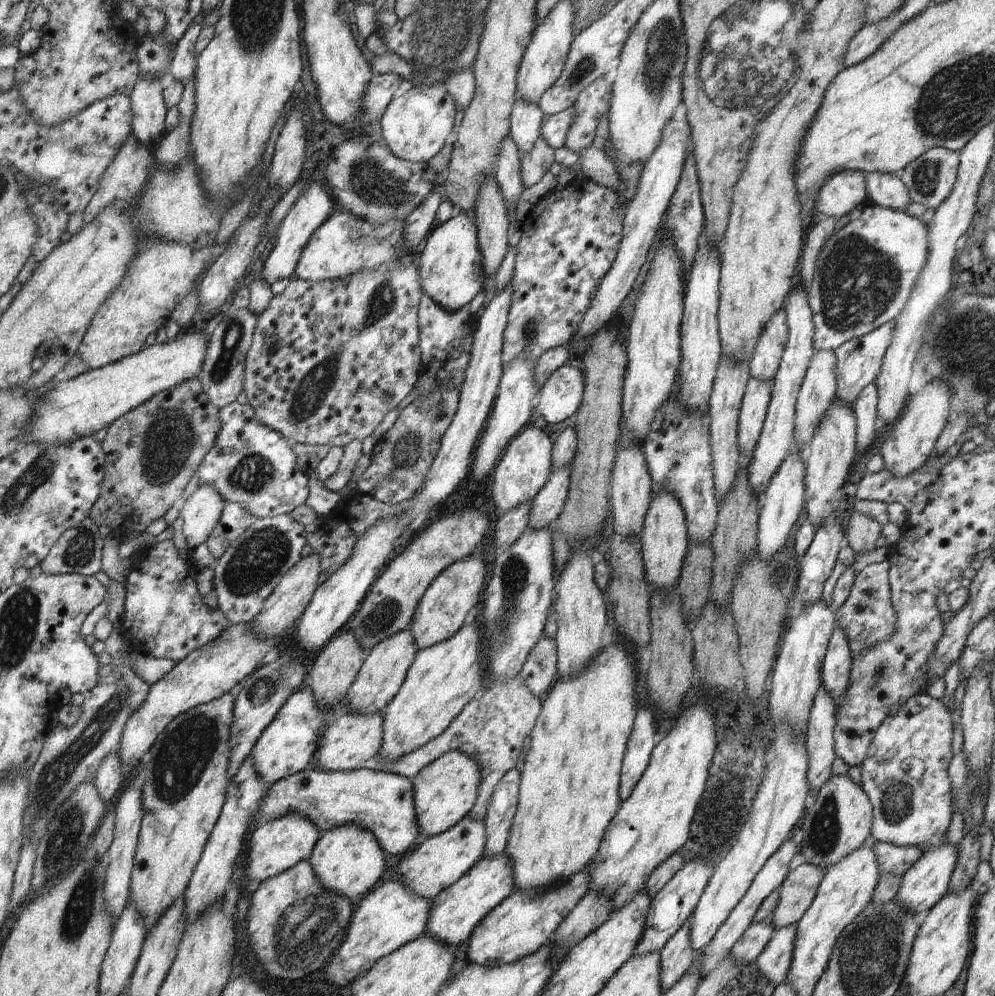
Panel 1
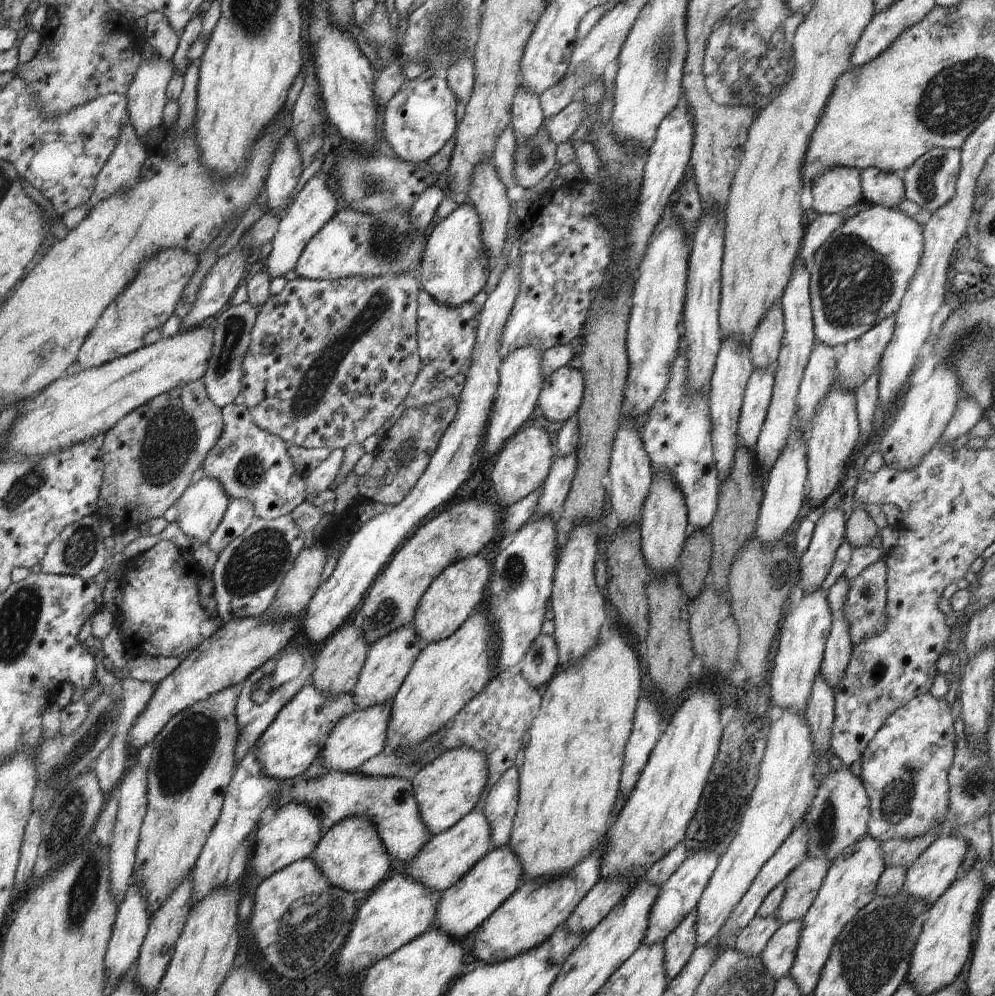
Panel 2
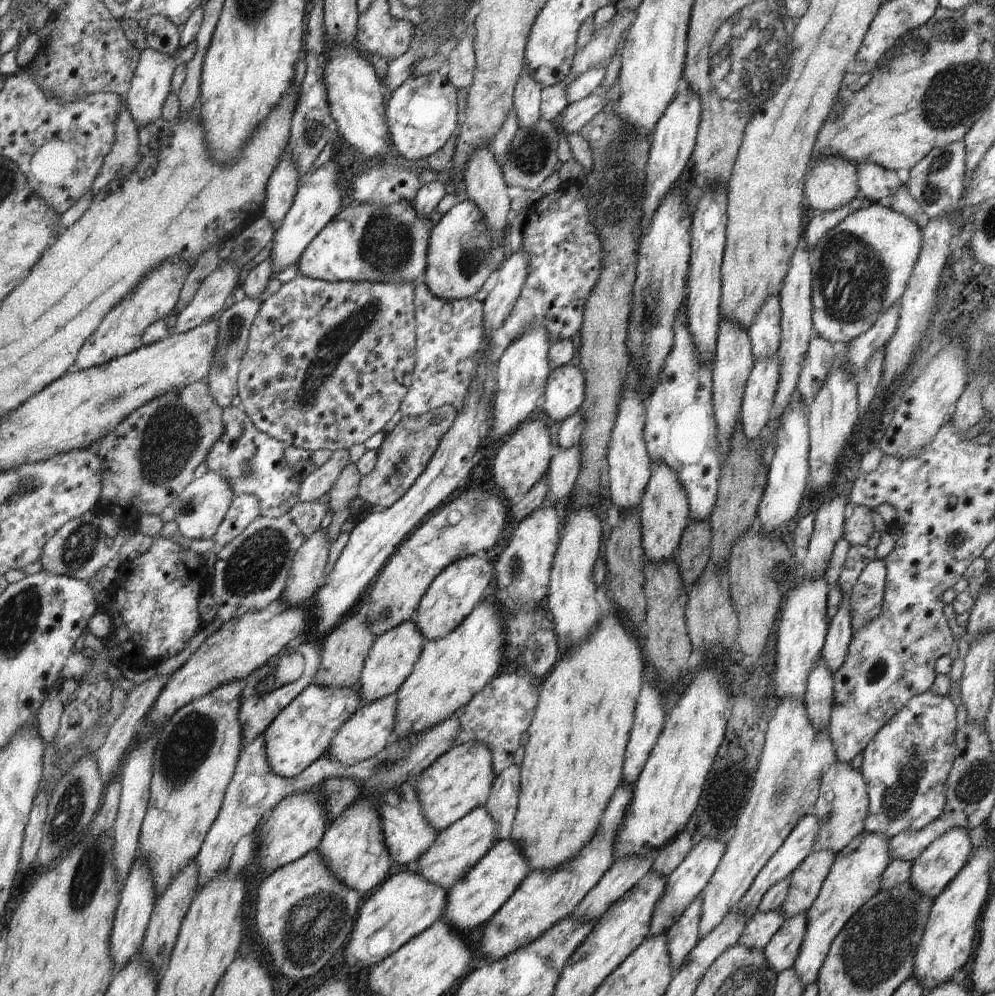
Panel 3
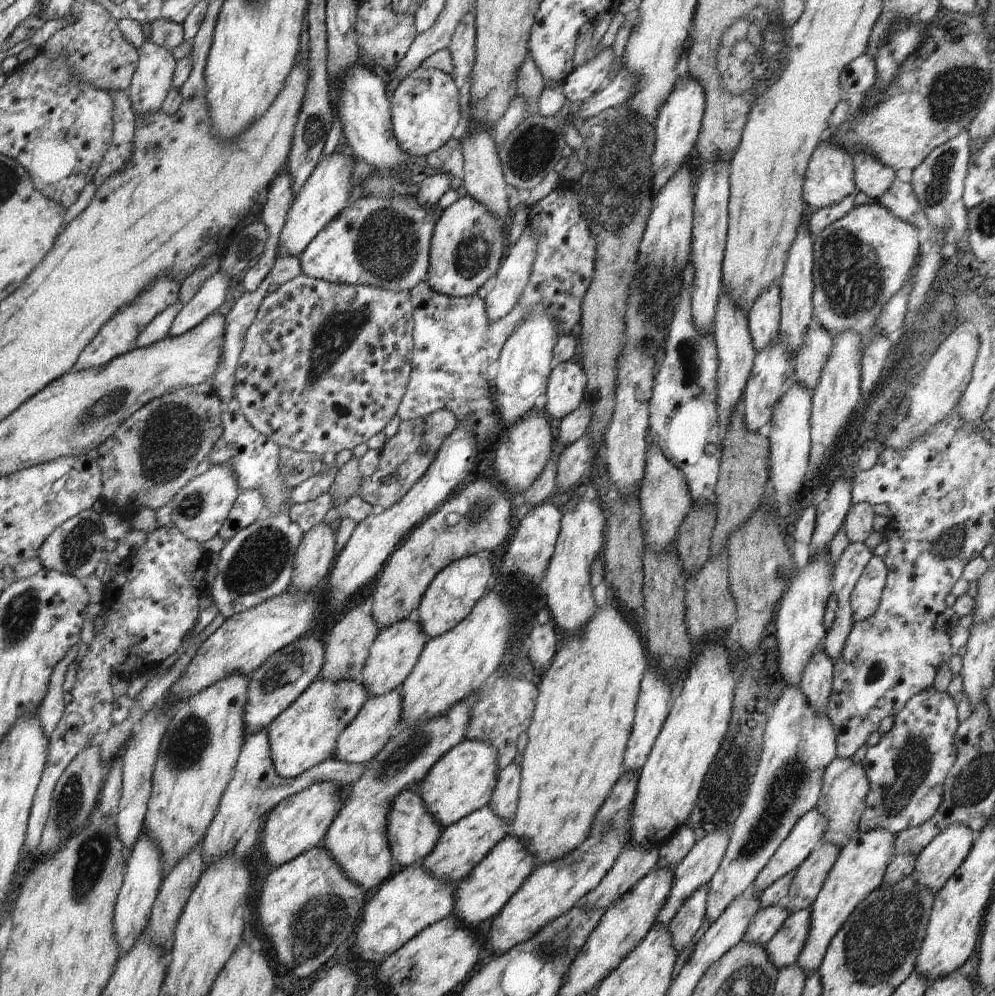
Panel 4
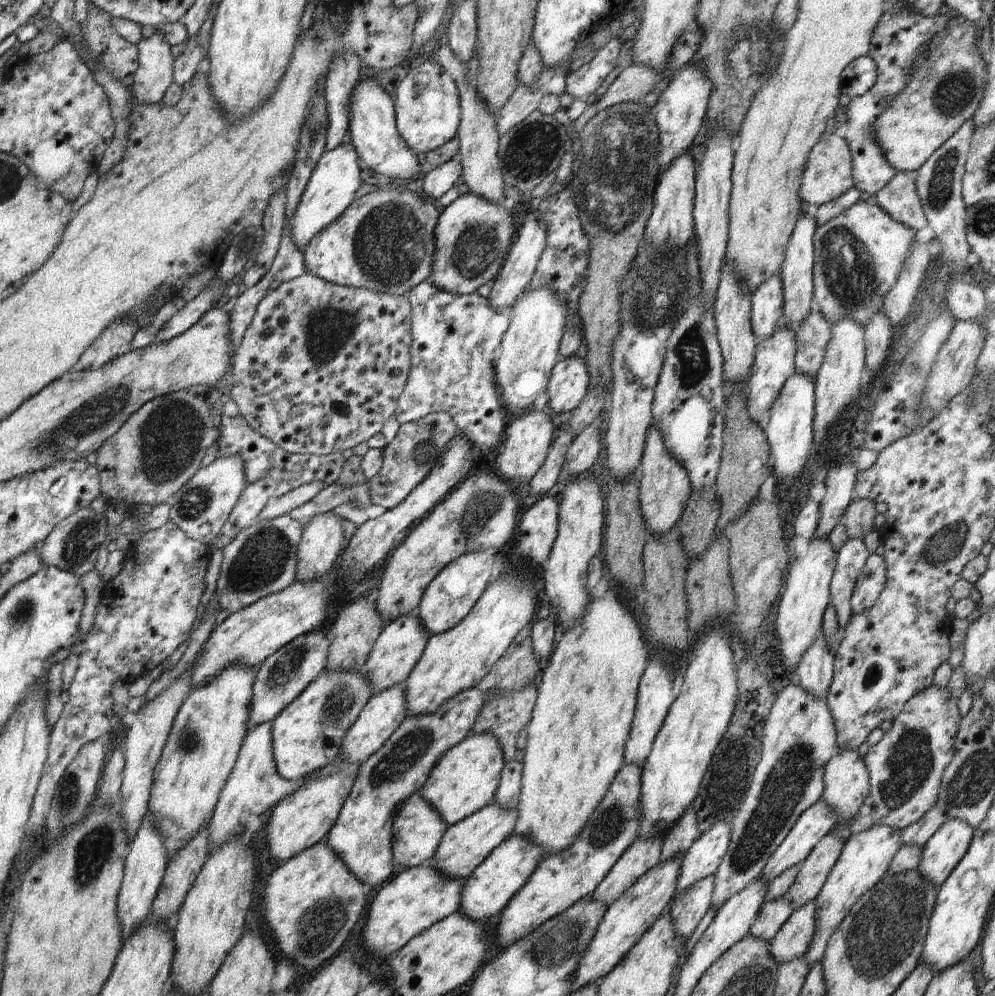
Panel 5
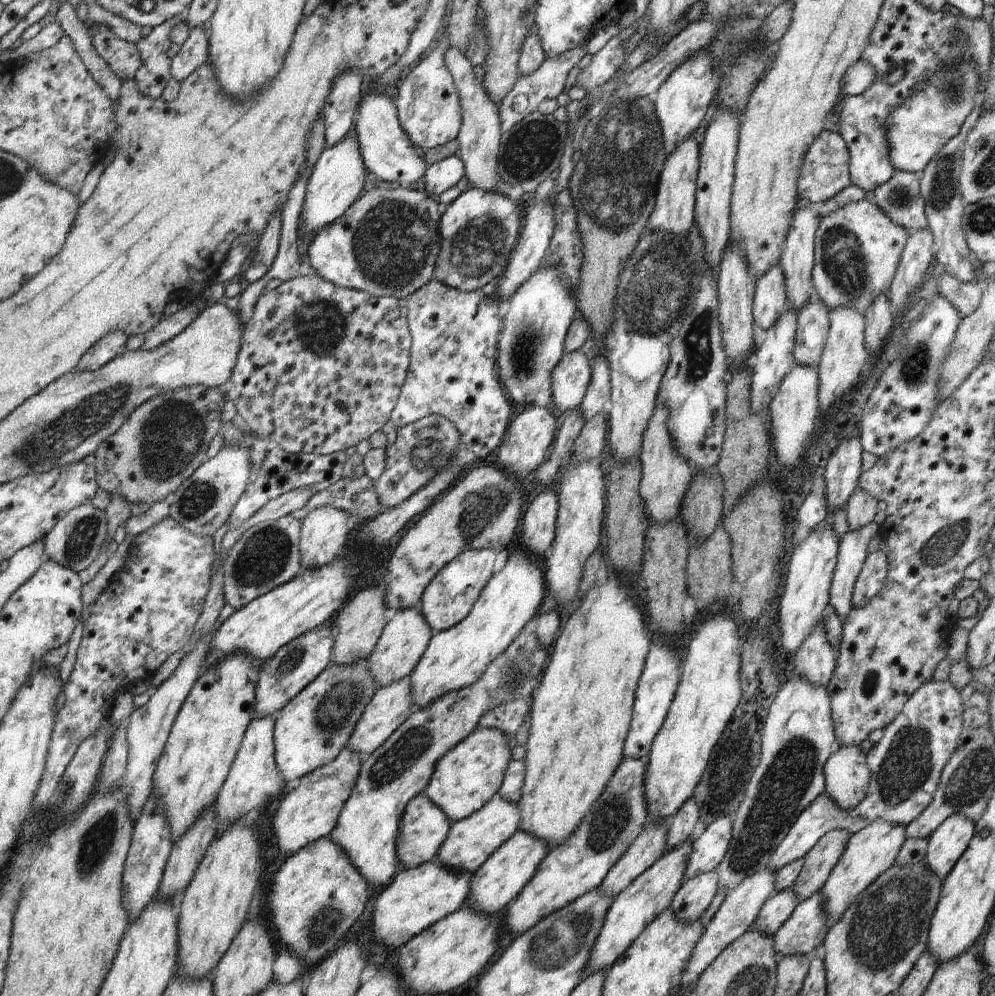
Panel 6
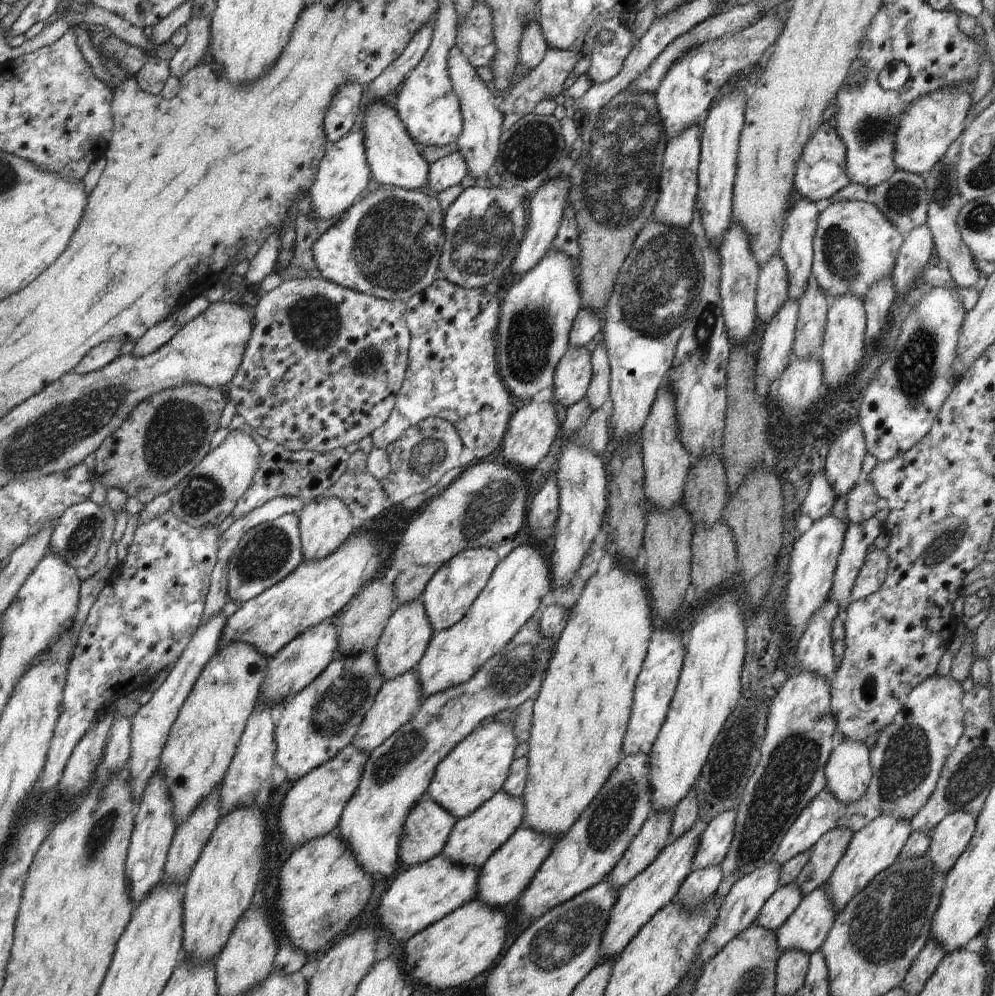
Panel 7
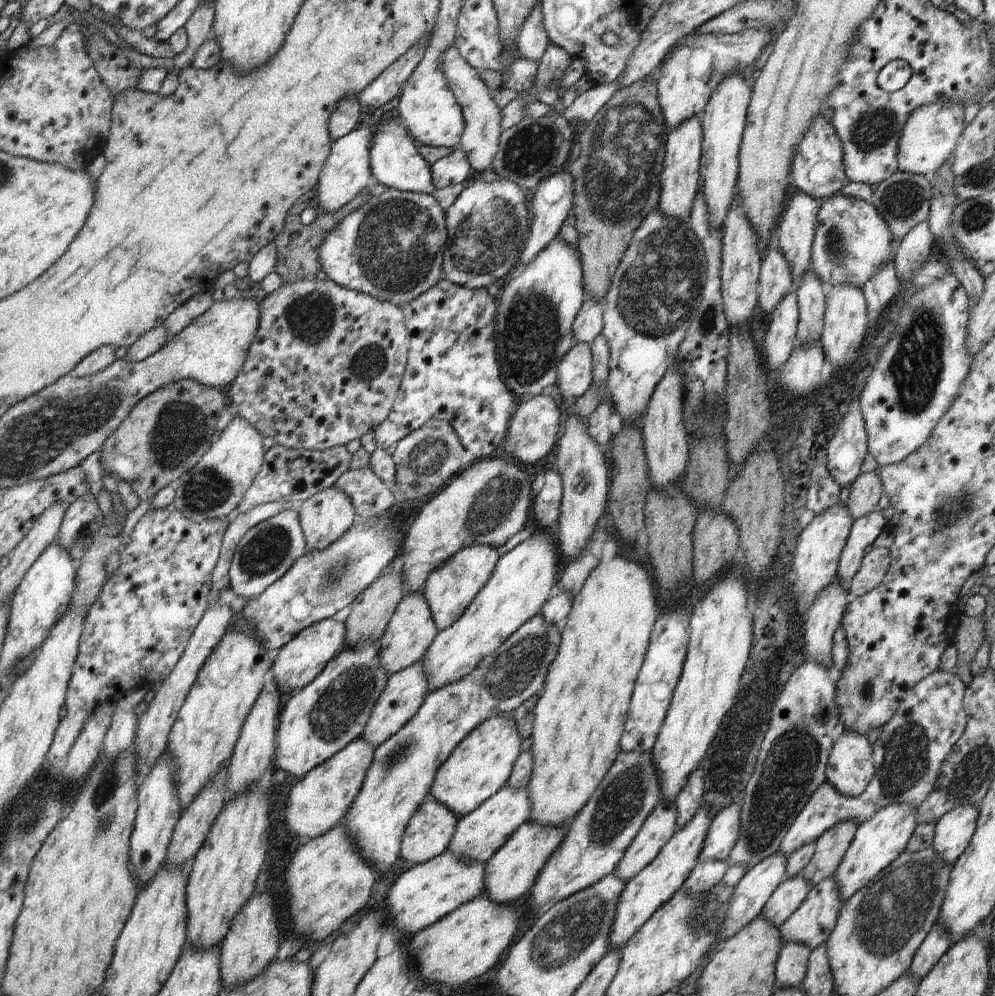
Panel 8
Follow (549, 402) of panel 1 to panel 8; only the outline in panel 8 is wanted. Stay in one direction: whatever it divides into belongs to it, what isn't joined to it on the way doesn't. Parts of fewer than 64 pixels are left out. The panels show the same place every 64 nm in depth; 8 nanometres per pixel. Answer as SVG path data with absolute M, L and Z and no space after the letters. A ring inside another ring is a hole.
M575 343L558 366L556 385L562 405L572 405L592 387L592 350L590 344Z

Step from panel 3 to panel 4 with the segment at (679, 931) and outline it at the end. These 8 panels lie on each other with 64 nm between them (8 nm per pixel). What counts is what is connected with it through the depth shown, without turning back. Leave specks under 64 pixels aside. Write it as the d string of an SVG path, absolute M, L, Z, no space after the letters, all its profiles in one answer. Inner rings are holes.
M708 884L696 888L692 896L684 900L684 904L678 908L676 916L670 920L669 930L672 934L674 950L680 954L684 948L688 948L694 940L694 935L704 922L706 916L706 902L708 900Z

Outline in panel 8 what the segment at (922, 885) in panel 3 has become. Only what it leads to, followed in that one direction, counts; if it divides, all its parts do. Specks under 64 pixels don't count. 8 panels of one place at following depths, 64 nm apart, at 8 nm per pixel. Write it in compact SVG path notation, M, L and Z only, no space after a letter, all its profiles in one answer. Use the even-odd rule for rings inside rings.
M968 804L952 808L938 820L932 848L940 856L940 860L953 866L964 854L976 831L978 816L978 806Z

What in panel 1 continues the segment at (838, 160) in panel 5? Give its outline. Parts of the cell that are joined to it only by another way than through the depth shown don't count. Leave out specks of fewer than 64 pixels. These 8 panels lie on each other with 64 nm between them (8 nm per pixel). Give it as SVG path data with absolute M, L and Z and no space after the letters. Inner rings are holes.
M842 171L831 176L817 194L816 210L826 217L840 219L856 207L868 203L865 173Z

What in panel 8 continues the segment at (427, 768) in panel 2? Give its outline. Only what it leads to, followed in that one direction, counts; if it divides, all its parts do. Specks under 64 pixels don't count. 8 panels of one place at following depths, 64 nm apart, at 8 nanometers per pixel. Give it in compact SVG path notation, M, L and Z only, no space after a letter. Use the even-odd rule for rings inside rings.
M512 714L488 718L476 726L438 768L429 798L444 804L460 818L467 816L506 785L520 757L522 741Z

